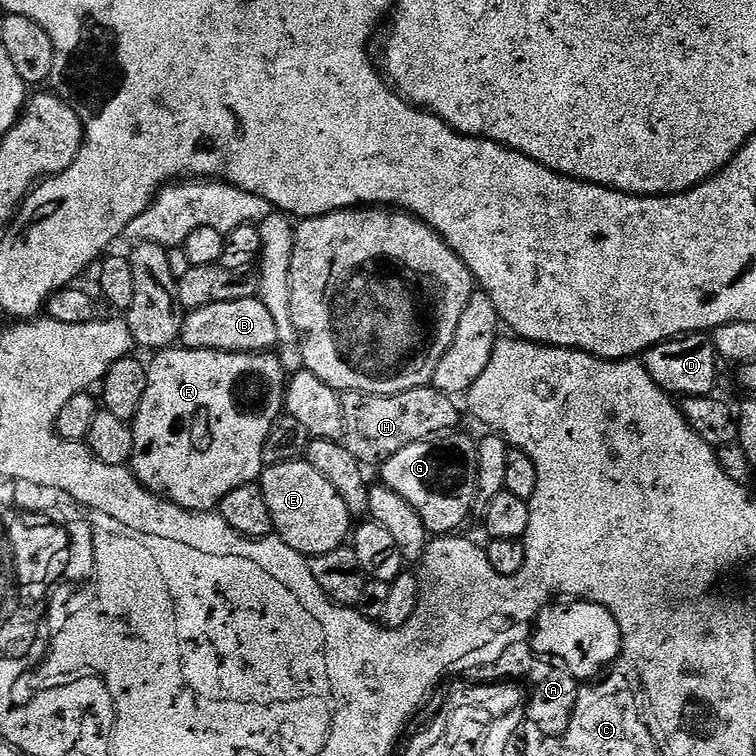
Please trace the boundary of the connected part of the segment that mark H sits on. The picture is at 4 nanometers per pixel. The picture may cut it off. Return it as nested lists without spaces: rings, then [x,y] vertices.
[[[431,386],[389,396],[345,392],[341,395],[340,402],[344,419],[342,443],[365,466],[382,466],[390,458],[394,458],[394,454],[398,454],[402,446],[410,446],[410,442],[430,438],[439,432],[451,432],[460,420],[460,412],[456,409],[457,401]]]

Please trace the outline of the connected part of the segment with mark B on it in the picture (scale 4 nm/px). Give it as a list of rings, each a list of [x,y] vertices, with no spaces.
[[[251,296],[238,298],[238,302],[214,302],[214,306],[191,309],[184,317],[179,343],[190,350],[266,352],[280,344],[280,335],[270,310],[256,296]]]

